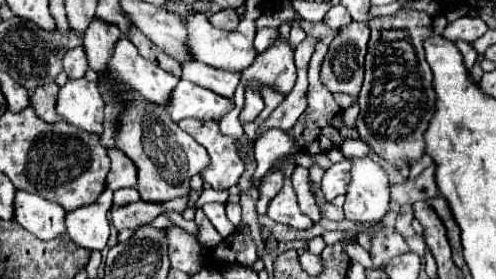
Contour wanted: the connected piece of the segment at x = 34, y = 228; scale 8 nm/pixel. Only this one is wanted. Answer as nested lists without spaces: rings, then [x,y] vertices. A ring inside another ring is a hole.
[[[18,190],[16,192],[16,222],[38,236],[40,240],[52,240],[56,236],[66,234],[66,224],[64,224],[66,210],[52,202],[46,200],[38,194],[28,194]]]

